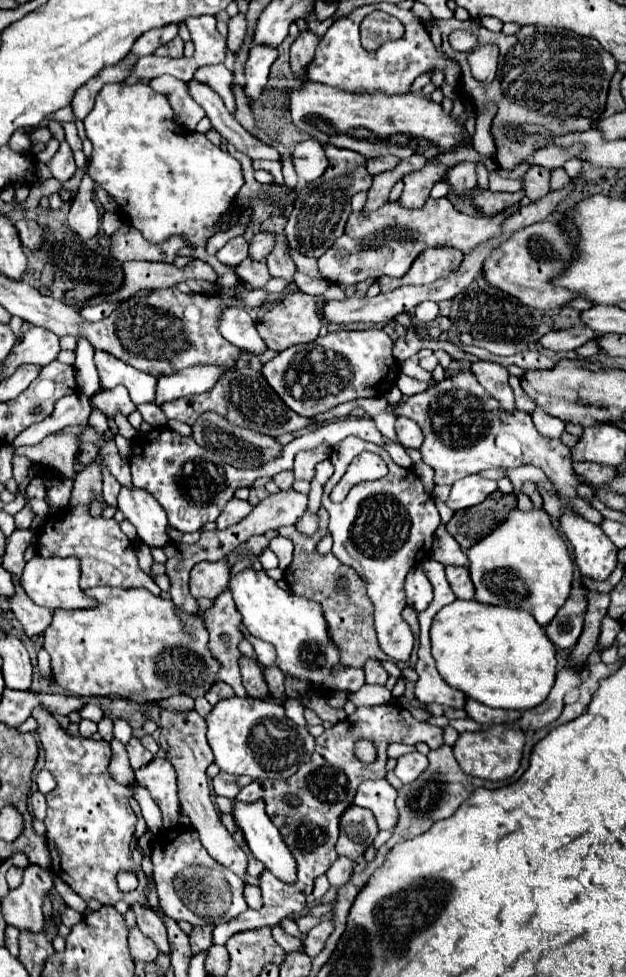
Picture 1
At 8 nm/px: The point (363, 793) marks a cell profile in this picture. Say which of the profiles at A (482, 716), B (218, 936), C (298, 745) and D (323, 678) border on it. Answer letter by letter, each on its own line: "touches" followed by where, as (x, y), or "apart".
A: apart
B: touches (361, 782)
C: apart
D: apart

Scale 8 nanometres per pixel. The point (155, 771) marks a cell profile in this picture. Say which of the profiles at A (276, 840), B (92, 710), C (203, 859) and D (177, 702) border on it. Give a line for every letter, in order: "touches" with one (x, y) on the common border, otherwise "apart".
A: apart
B: apart
C: touches (170, 827)
D: apart

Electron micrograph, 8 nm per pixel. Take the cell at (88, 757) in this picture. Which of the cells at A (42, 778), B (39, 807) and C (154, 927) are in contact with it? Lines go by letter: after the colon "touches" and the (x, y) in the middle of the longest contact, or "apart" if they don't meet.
A: touches (53, 777)
B: touches (46, 807)
C: touches (139, 903)

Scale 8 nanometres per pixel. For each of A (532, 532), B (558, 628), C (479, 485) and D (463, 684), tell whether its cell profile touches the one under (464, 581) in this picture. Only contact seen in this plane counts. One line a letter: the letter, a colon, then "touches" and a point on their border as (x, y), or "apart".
A: touches (471, 581)
B: apart
C: apart
D: touches (464, 599)

